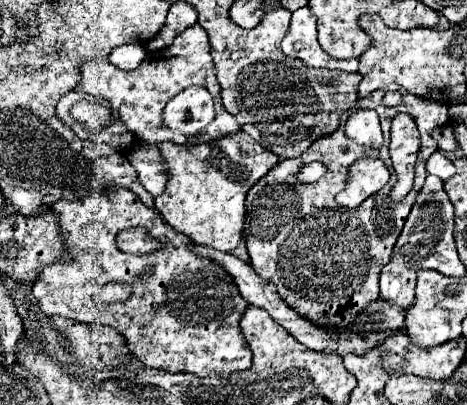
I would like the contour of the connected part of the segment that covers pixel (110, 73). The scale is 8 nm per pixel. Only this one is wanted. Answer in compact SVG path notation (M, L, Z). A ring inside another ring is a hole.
M193 25L189 29L185 29L183 33L179 33L173 41L173 45L169 45L167 49L147 55L141 65L133 71L121 71L117 67L113 67L109 61L87 61L81 67L83 79L79 83L83 93L89 93L93 97L101 97L105 101L109 101L111 109L119 113L119 119L127 125L127 129L141 141L145 143L163 143L163 141L173 141L177 143L177 133L169 131L169 129L161 129L155 127L161 121L161 109L165 107L167 99L171 99L173 95L177 95L177 89L185 89L189 85L203 85L211 91L211 97L215 101L215 121L209 129L209 135L201 135L201 143L211 143L215 139L221 139L221 135L233 135L239 133L241 127L239 123L233 119L233 115L229 115L221 103L221 95L219 95L219 83L215 79L215 67L213 67L213 59L209 53L209 41L207 41L207 33L201 25Z

